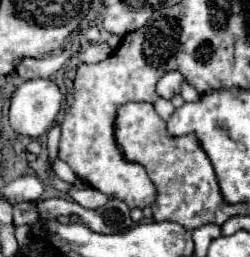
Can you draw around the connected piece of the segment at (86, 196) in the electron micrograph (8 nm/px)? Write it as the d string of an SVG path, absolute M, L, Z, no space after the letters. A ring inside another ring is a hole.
M72 187L70 197L72 197L78 205L82 205L84 209L98 209L98 207L102 207L106 201L112 199L110 195L102 195L98 189L92 189L92 187L88 187L88 189L74 189L74 187Z

